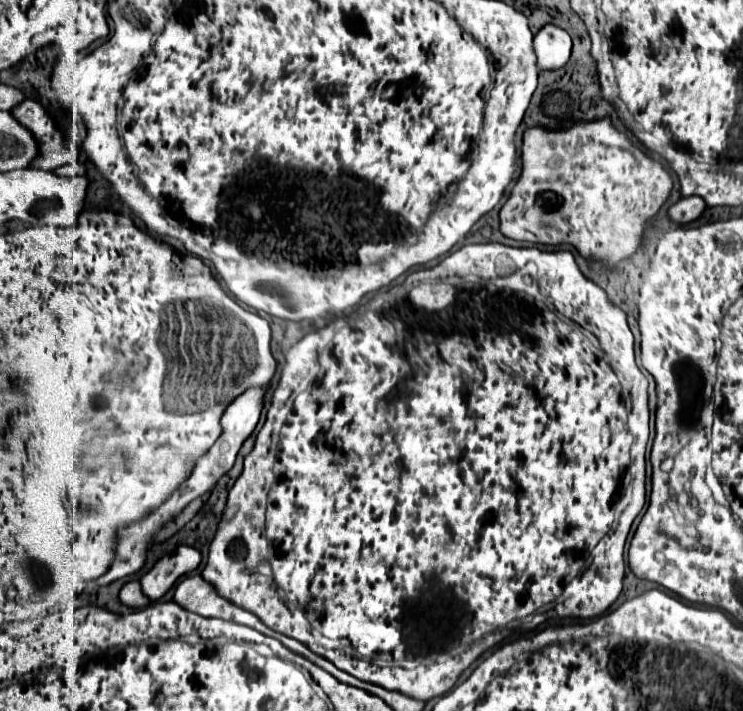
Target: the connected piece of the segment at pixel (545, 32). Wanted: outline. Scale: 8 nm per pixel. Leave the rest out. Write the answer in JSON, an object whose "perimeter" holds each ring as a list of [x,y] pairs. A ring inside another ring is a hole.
{"perimeter":[[[554,24],[542,26],[540,32],[534,36],[534,50],[538,56],[540,70],[562,68],[570,58],[570,48],[570,36]]]}

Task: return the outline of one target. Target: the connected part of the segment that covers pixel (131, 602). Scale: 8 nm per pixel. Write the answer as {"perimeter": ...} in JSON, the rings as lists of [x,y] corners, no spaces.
{"perimeter":[[[138,580],[124,584],[124,588],[120,590],[120,600],[122,600],[122,604],[126,604],[130,608],[146,608],[150,604],[150,598],[142,592]]]}

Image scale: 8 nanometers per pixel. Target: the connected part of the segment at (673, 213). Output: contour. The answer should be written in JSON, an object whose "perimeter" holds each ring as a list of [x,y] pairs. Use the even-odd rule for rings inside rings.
{"perimeter":[[[690,196],[690,198],[682,198],[678,204],[674,204],[668,214],[674,222],[678,224],[688,224],[688,222],[694,222],[702,216],[706,208],[706,202],[700,198],[700,196]]]}

